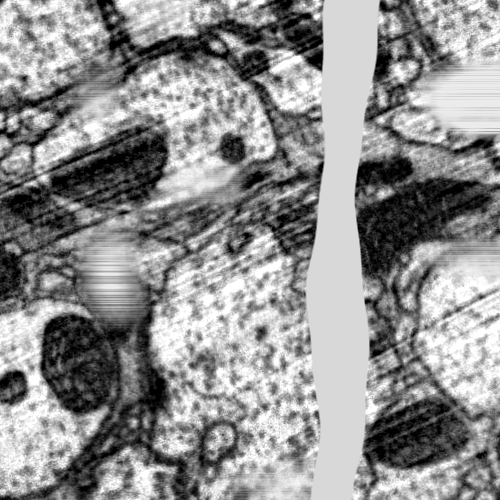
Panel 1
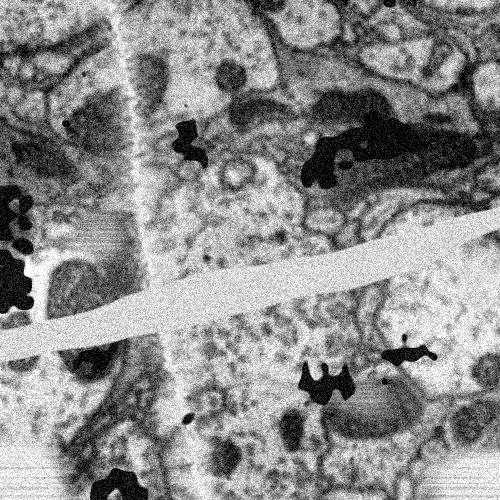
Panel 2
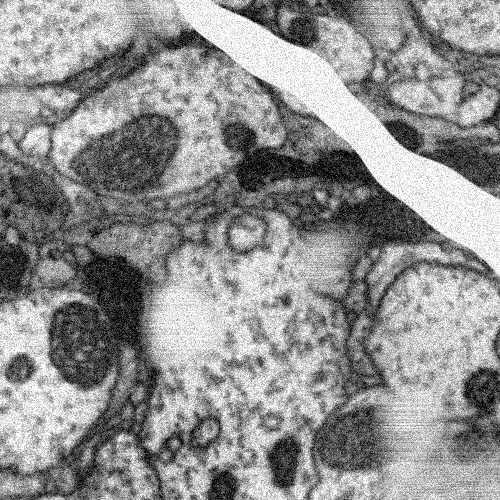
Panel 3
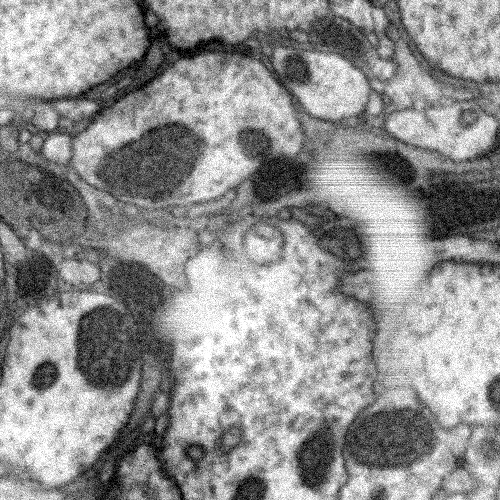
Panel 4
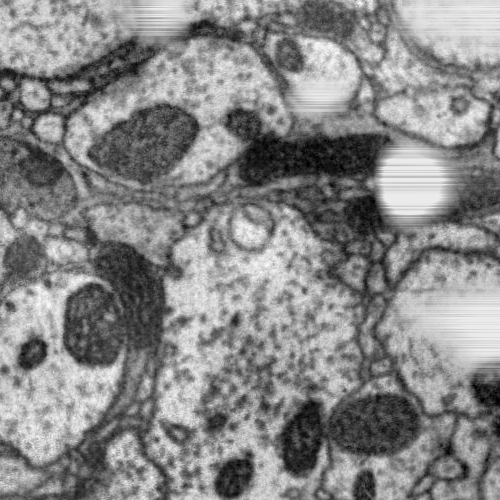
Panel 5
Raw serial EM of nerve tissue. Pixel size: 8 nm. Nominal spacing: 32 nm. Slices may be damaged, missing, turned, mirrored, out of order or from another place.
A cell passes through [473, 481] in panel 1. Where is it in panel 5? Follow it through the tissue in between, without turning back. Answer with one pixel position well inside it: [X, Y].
[449, 468]

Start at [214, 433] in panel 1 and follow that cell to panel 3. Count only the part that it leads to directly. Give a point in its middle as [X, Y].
[208, 431]

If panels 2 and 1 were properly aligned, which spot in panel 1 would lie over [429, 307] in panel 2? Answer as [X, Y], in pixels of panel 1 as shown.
[458, 323]

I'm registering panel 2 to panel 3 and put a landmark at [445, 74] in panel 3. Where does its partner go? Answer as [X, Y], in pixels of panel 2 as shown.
[417, 34]

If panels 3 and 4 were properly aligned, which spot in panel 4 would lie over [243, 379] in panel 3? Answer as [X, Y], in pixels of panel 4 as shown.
[268, 383]

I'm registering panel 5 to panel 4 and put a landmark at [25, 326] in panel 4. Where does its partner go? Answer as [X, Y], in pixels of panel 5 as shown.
[12, 306]

